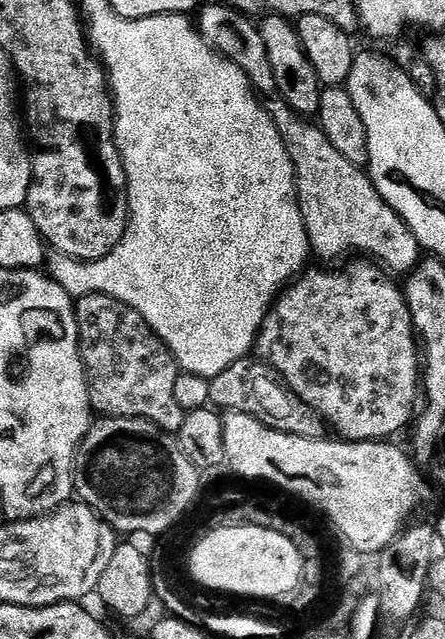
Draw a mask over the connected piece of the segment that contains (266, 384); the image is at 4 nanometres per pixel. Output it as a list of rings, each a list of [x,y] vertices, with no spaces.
[[[246,357],[235,361],[235,365],[227,365],[223,373],[209,380],[209,388],[211,389],[210,404],[222,412],[238,411],[244,415],[250,415],[271,429],[291,433],[295,437],[326,438],[327,424],[322,415],[310,409],[287,386],[275,368],[268,367],[256,357]]]

